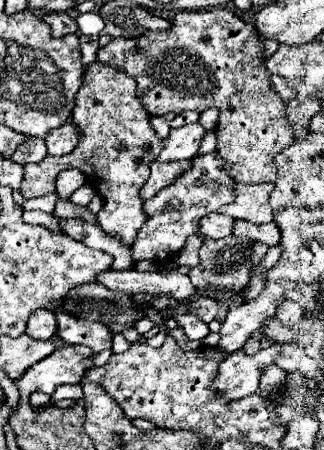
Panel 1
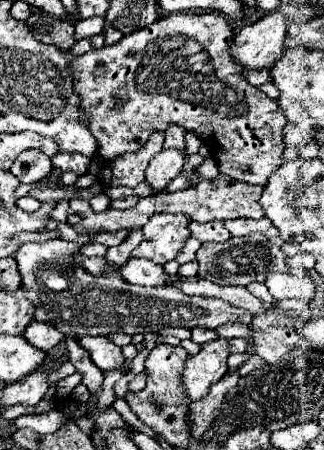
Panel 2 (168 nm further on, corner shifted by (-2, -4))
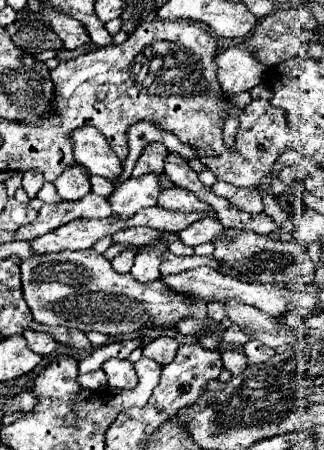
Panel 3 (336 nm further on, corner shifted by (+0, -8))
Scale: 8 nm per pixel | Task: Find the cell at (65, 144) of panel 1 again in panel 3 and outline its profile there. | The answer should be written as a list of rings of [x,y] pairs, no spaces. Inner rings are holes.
[[[80,164],[62,172],[62,176],[54,182],[54,186],[58,190],[58,196],[62,200],[68,200],[68,202],[76,202],[90,192],[88,176],[82,172]]]

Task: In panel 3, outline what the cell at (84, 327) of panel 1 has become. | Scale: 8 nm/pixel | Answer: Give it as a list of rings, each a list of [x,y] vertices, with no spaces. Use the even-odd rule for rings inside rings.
[[[110,358],[104,362],[102,370],[108,376],[108,386],[116,390],[134,390],[138,384],[138,376],[134,366],[128,360],[116,360]]]

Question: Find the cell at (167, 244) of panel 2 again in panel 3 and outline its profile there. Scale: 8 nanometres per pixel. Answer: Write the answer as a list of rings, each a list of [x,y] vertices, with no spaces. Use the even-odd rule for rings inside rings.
[[[160,240],[156,246],[150,246],[146,252],[136,254],[136,262],[130,270],[130,274],[138,280],[138,282],[154,282],[156,278],[160,278],[160,262],[162,262],[162,254],[166,252],[166,244],[164,240]]]

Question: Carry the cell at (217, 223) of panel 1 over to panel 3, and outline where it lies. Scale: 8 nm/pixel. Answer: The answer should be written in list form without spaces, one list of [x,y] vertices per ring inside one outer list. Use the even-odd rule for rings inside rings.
[[[206,216],[202,220],[196,220],[188,228],[180,230],[178,236],[184,244],[198,246],[198,244],[204,244],[204,242],[212,242],[216,236],[220,236],[220,232],[222,232],[222,224],[216,218]]]

